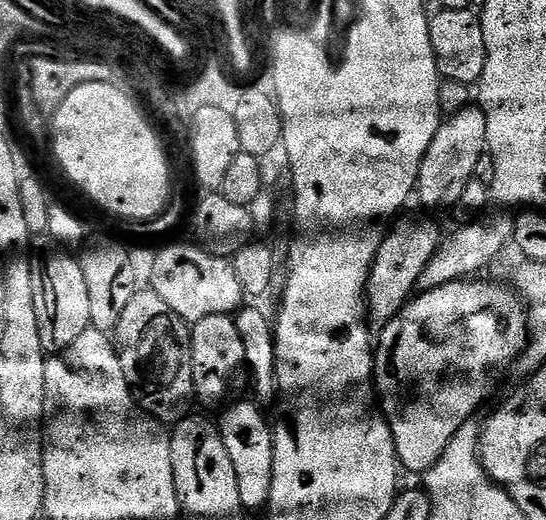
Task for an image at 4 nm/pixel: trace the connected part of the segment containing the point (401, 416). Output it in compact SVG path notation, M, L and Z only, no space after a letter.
M484 279L455 280L429 292L420 292L389 324L385 324L379 329L380 336L378 332L378 339L374 344L374 365L376 364L376 368L374 367L374 387L379 407L387 418L392 431L396 458L403 471L405 468L406 471L417 472L417 474L429 472L438 462L438 458L442 458L446 446L450 446L454 434L458 434L458 430L464 424L469 423L473 419L472 415L495 394L496 387L503 382L504 375L508 372L508 367L511 364L515 365L524 355L525 348L528 347L528 309L524 301L509 285L508 289L504 284L491 284L490 281Z

